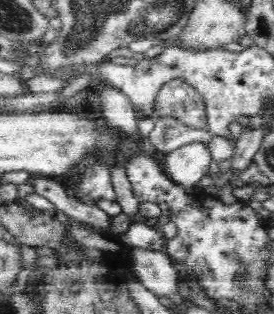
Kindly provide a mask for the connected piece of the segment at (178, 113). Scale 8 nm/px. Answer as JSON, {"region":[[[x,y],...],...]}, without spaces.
{"region":[[[181,79],[164,83],[156,95],[150,117],[172,116],[193,129],[207,128],[207,113],[203,97]]]}

